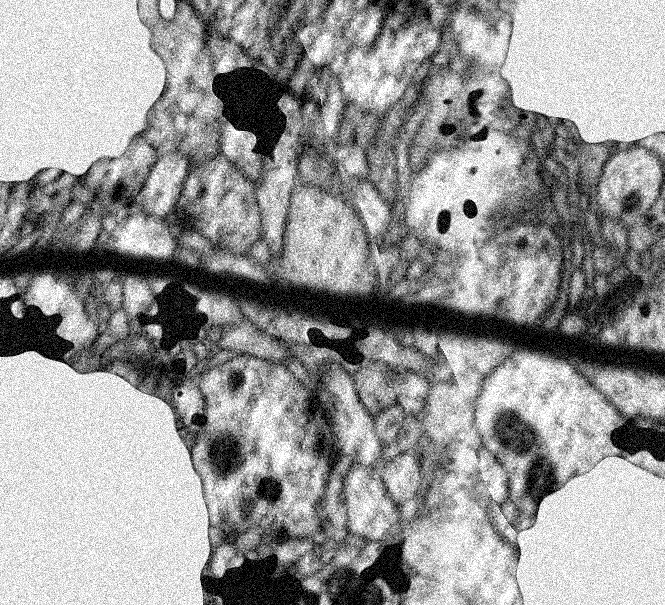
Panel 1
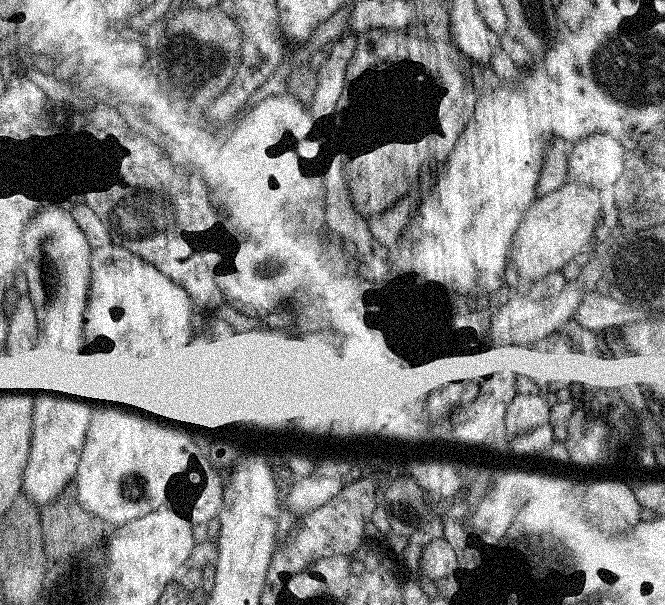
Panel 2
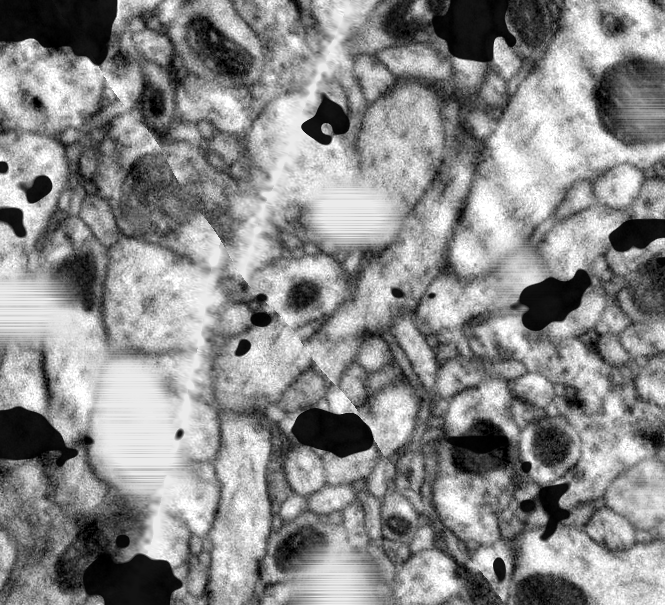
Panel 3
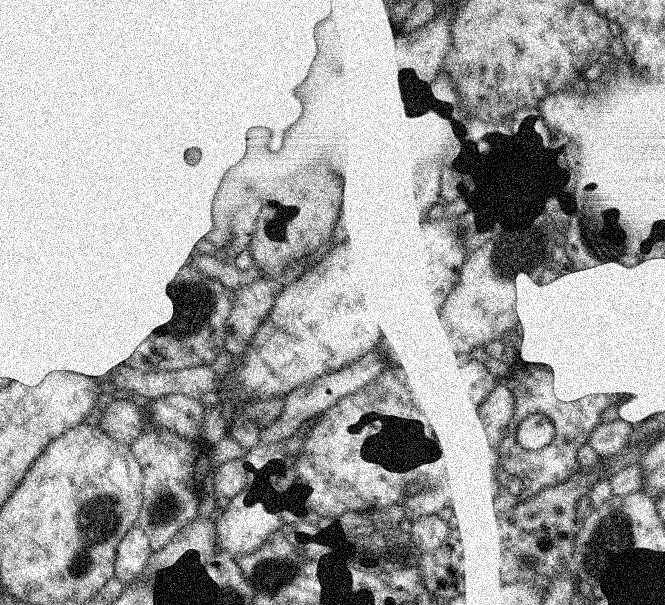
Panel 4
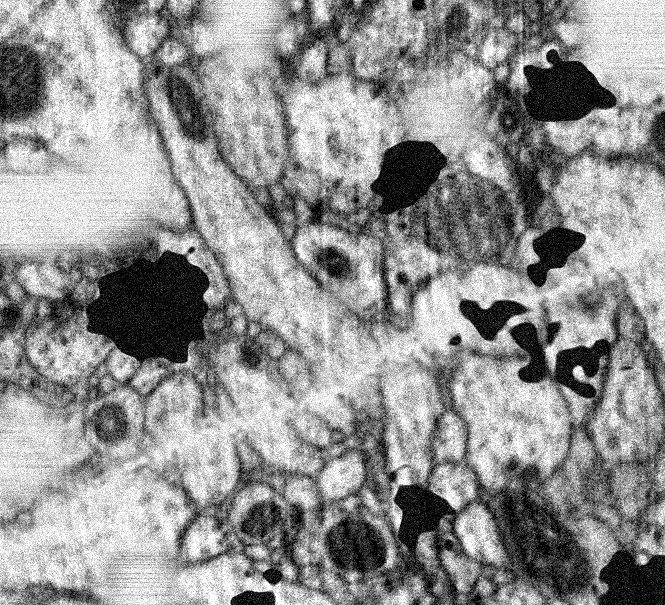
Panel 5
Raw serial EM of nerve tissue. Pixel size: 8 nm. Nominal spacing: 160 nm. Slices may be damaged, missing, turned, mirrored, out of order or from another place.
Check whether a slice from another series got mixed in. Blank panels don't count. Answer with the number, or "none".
none

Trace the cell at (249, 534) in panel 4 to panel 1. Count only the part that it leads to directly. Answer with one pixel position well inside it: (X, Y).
(368, 512)

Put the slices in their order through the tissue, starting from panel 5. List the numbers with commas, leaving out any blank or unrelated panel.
5, 3, 2, 1, 4

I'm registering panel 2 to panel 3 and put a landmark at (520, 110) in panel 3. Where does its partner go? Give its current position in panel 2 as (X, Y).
(519, 69)

